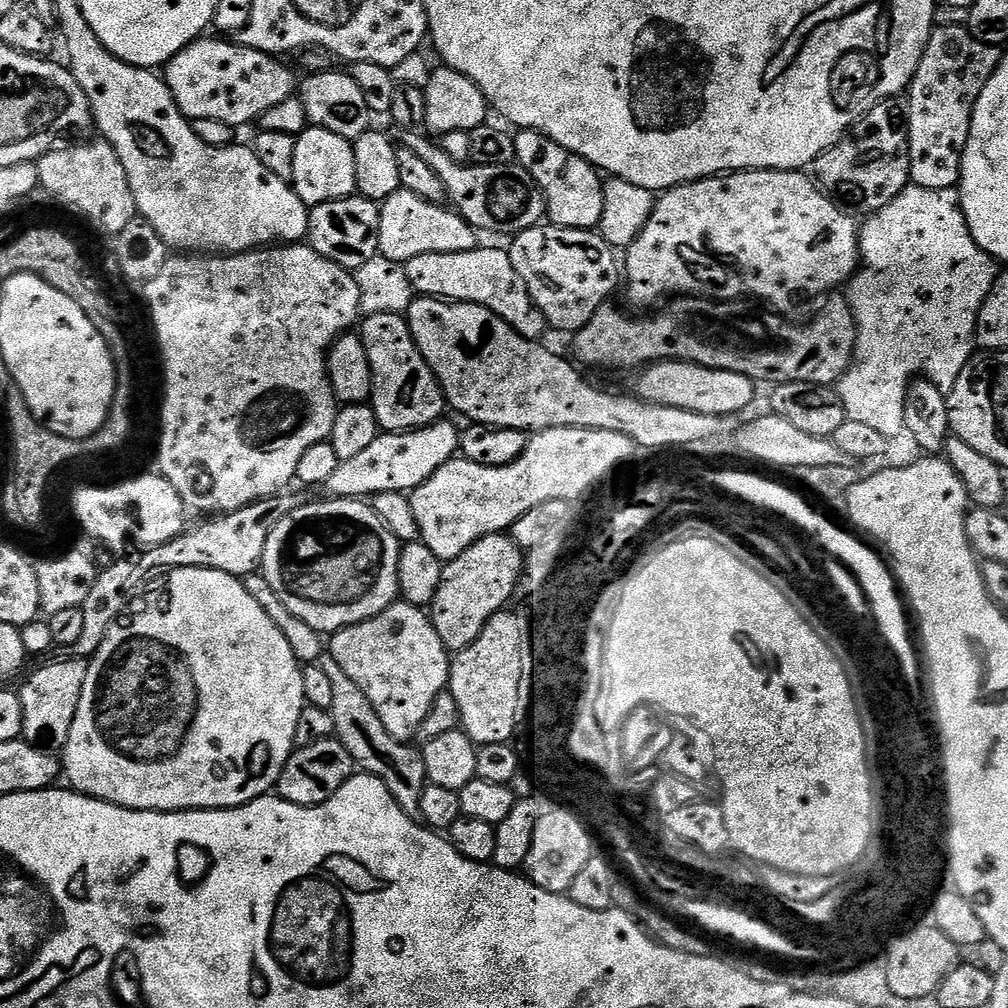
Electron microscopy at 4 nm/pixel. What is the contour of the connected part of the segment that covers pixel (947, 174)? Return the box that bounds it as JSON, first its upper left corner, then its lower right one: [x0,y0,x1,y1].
[906,24,1001,190]

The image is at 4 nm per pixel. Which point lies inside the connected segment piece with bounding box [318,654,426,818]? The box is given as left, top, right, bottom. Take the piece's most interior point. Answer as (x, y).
(397, 765)

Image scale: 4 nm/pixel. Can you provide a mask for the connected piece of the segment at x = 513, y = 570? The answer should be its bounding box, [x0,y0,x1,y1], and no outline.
[430,534,525,654]

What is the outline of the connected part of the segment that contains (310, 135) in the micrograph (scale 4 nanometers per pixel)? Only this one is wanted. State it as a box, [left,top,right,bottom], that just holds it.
[290,126,356,206]

